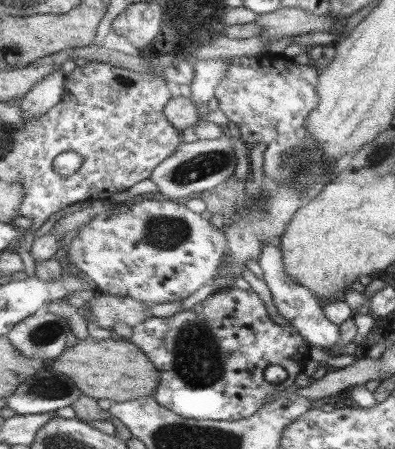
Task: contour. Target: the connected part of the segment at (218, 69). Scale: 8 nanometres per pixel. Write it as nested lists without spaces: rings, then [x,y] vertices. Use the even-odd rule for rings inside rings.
[[[231,58],[203,59],[193,64],[196,69],[194,84],[191,85],[192,98],[197,103],[207,103],[215,97],[216,89],[224,80],[226,69],[230,66]]]

